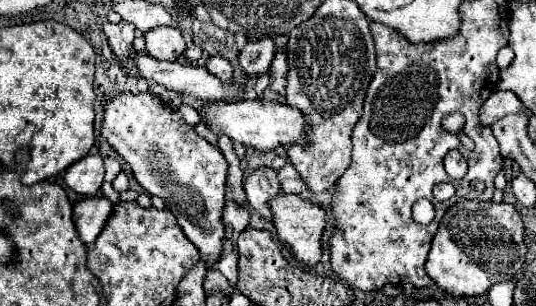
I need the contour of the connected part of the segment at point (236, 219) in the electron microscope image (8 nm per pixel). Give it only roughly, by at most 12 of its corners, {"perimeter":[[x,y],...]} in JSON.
{"perimeter":[[233,201],[223,207],[223,221],[241,233],[249,211]]}

